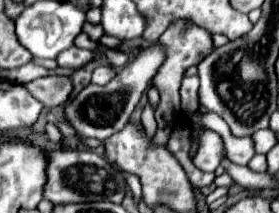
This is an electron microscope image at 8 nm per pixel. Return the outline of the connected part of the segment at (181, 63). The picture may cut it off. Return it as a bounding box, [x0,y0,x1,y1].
[154,18,212,144]

